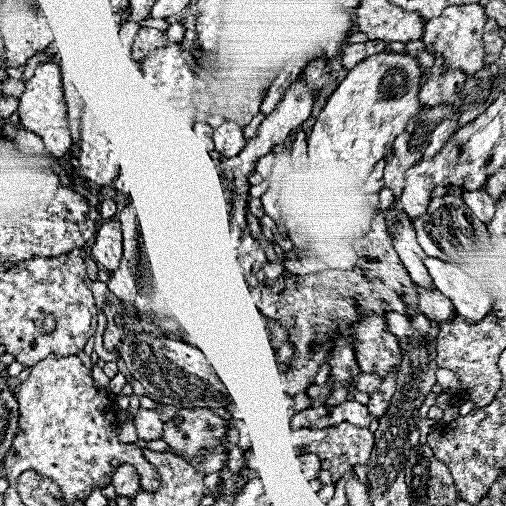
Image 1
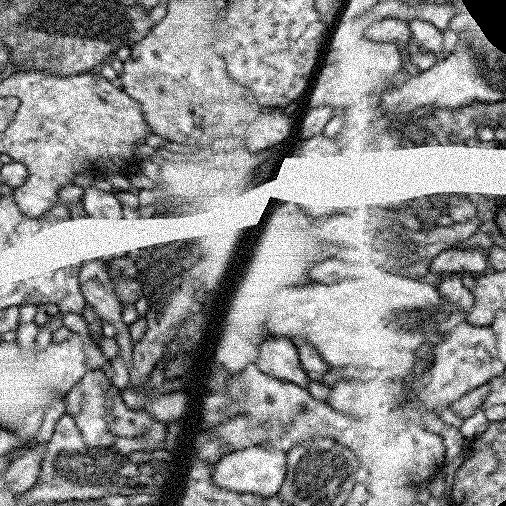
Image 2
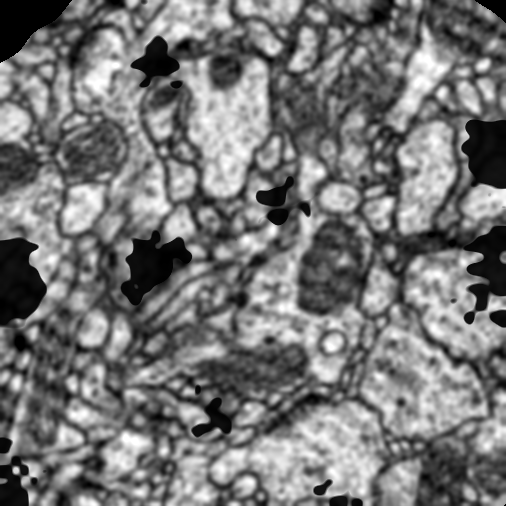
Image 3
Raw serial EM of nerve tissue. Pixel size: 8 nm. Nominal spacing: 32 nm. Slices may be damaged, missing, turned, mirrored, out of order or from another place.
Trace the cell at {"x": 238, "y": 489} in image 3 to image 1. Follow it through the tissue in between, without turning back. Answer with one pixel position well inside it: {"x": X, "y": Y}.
{"x": 124, "y": 482}

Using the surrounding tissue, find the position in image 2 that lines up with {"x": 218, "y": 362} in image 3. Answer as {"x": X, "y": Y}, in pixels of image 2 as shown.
{"x": 165, "y": 295}

